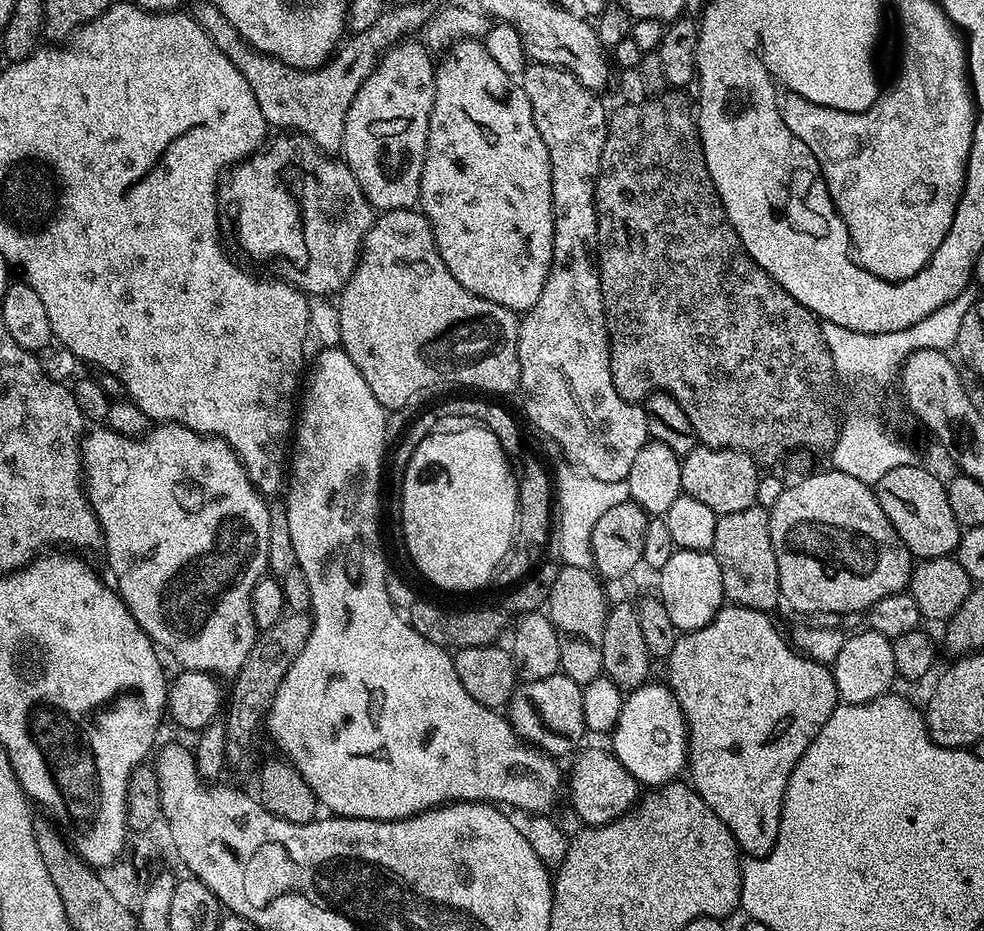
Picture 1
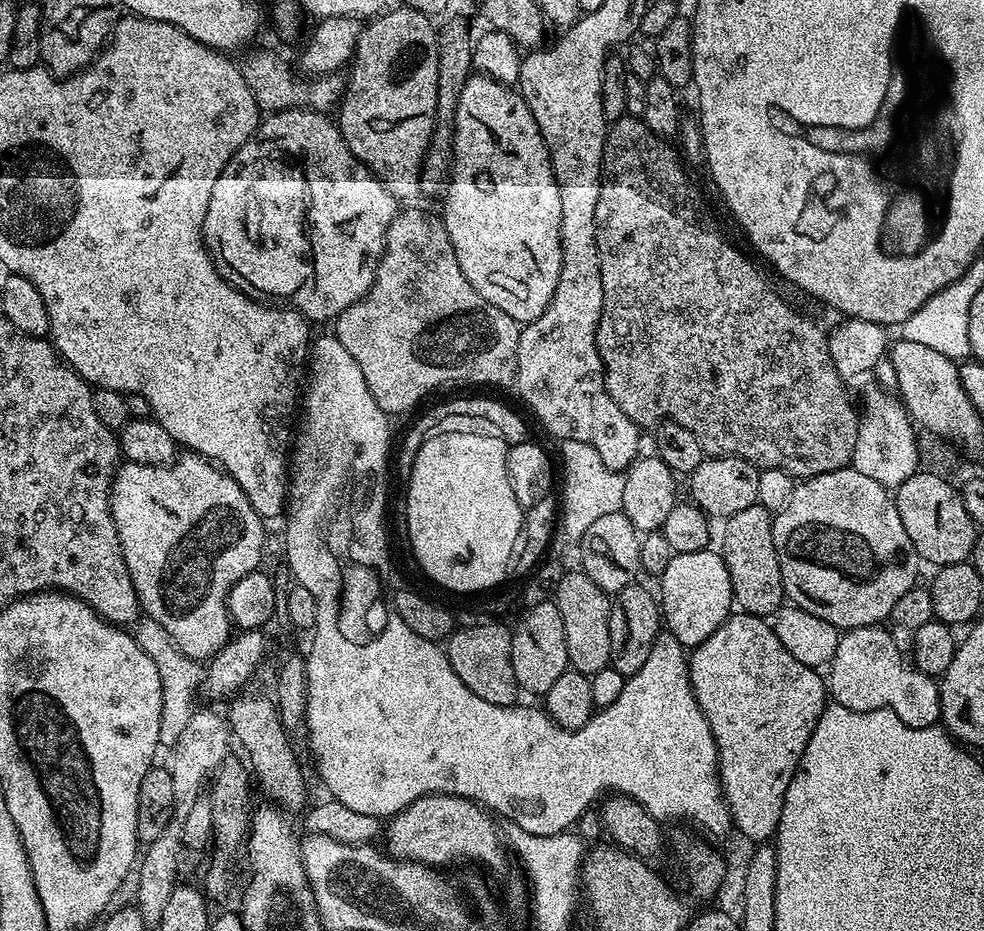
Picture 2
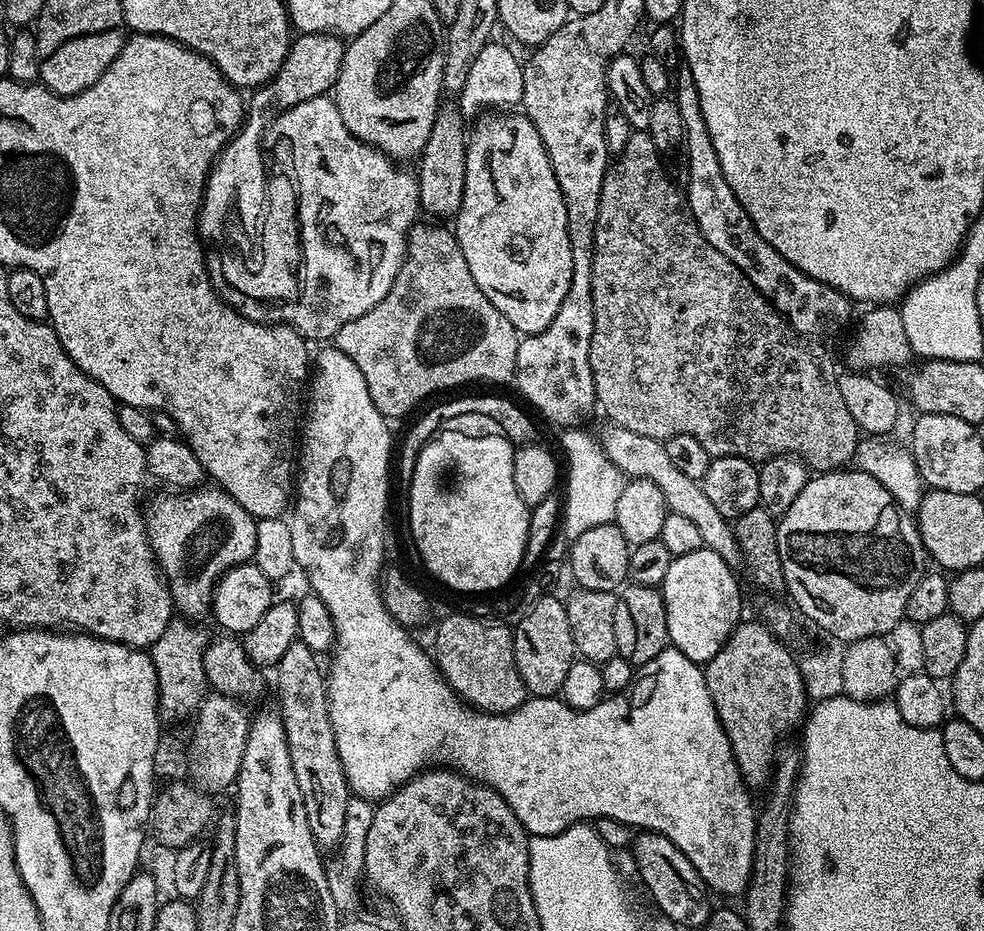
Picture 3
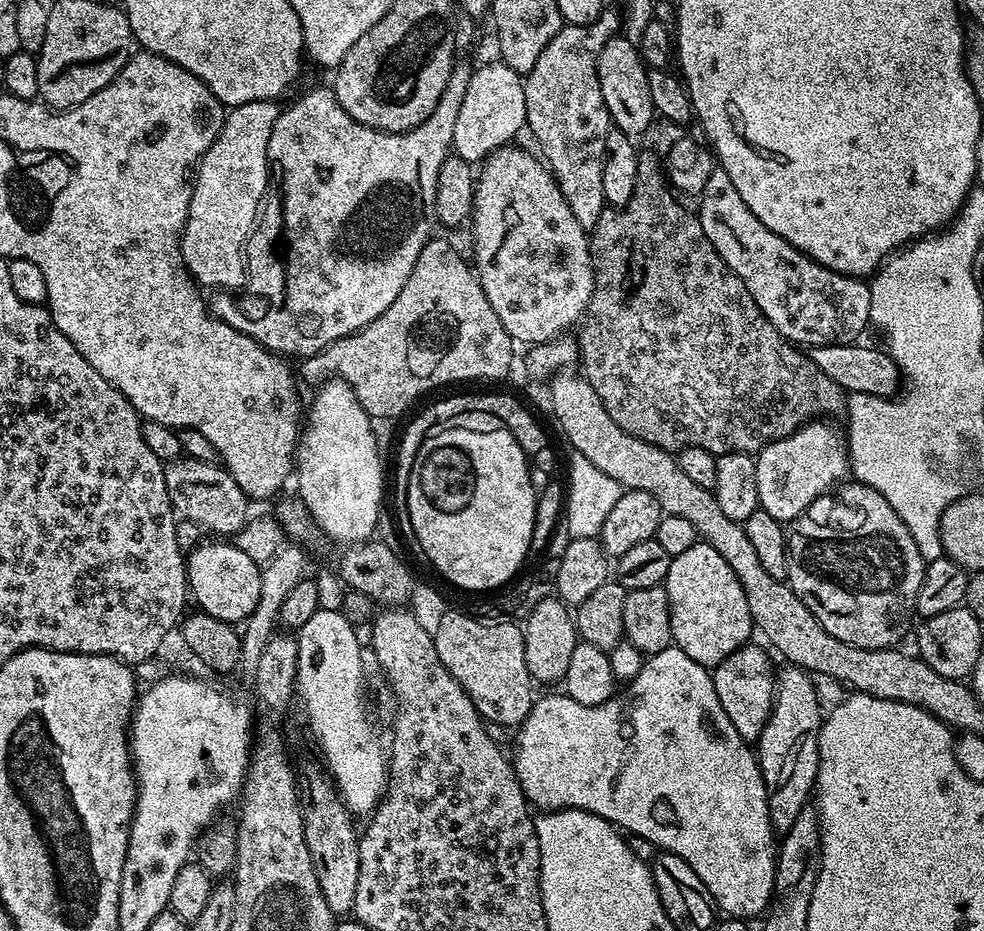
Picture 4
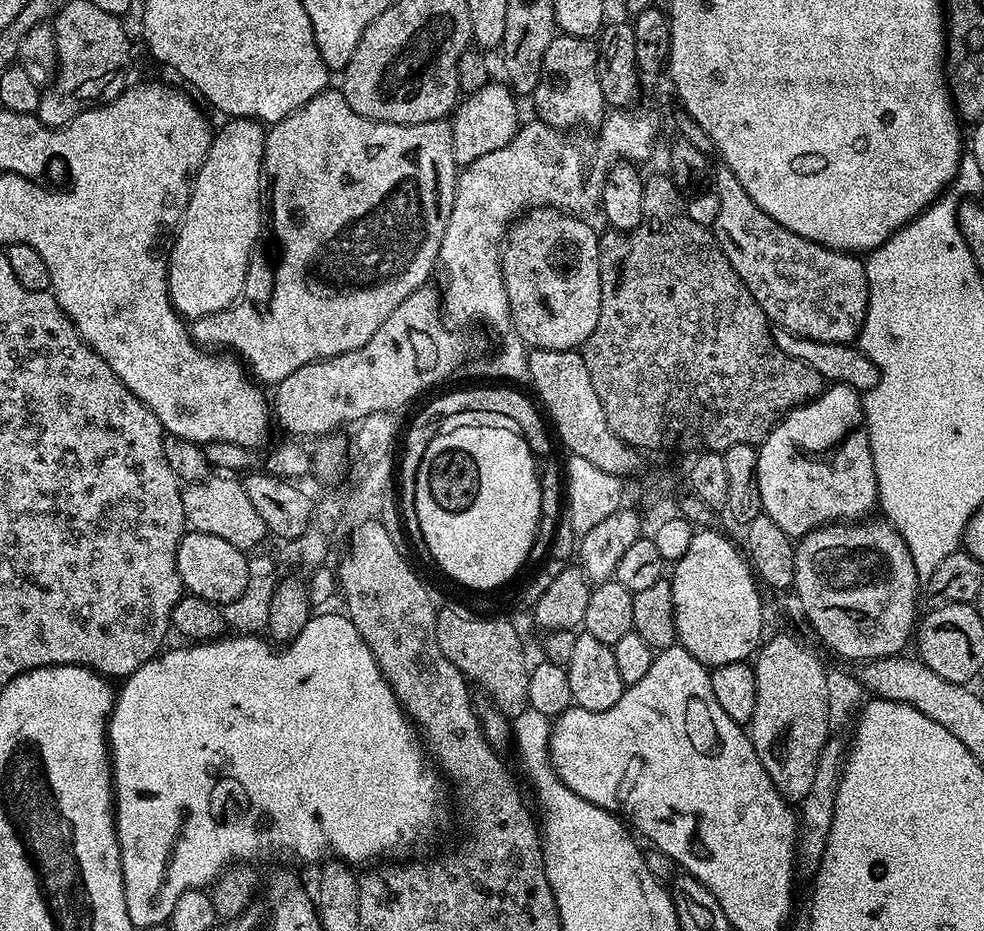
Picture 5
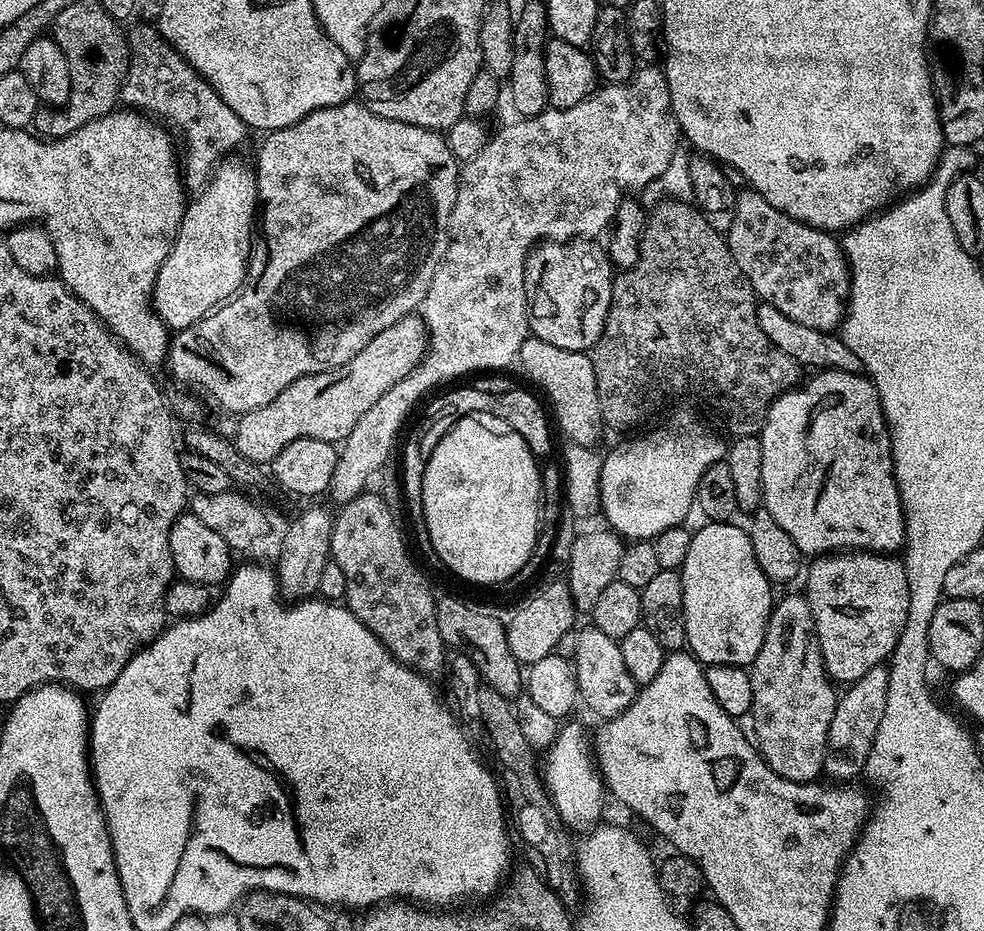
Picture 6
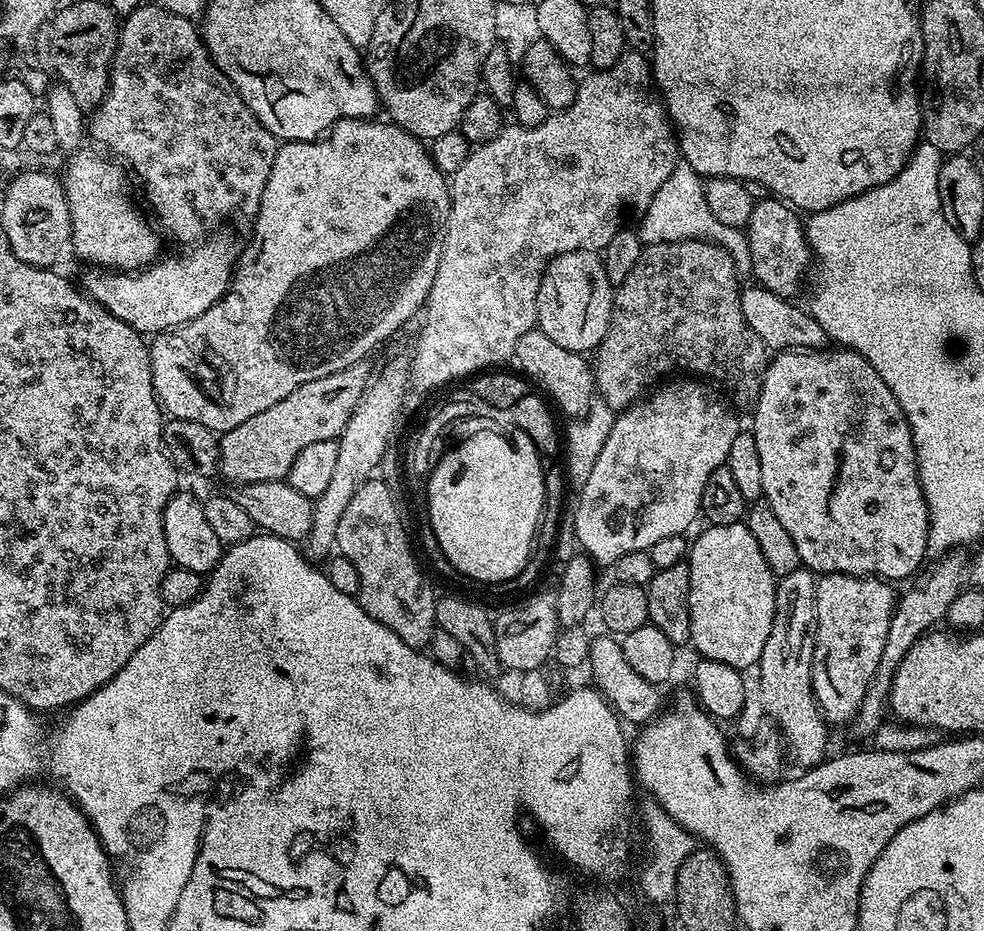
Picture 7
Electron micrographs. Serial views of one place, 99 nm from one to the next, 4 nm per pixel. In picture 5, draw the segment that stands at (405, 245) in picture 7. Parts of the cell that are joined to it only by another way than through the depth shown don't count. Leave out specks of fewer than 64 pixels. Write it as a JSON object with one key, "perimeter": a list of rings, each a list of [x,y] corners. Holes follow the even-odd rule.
{"perimeter":[[[325,90],[310,98],[306,106],[271,125],[264,137],[262,172],[267,183],[268,180],[272,183],[272,232],[280,243],[280,261],[277,259],[274,264],[272,297],[266,303],[268,313],[257,324],[240,324],[237,328],[234,321],[220,320],[224,318],[219,315],[194,320],[190,324],[192,339],[201,346],[233,344],[247,371],[264,386],[281,384],[287,376],[294,374],[294,370],[315,360],[329,360],[332,356],[358,350],[358,346],[366,346],[366,342],[374,338],[378,326],[382,326],[382,322],[386,322],[386,318],[390,318],[390,314],[394,314],[394,310],[398,310],[398,306],[402,306],[402,302],[406,302],[414,290],[425,287],[429,281],[432,267],[435,269],[440,259],[444,222],[454,206],[458,165],[452,149],[452,125],[447,119],[421,124],[387,124],[381,120],[367,120],[350,107],[343,91],[332,91]]]}

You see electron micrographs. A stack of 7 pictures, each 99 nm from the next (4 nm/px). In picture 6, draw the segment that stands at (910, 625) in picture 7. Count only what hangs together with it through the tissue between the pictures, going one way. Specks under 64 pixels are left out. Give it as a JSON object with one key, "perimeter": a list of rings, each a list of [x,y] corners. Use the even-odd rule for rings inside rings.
{"perimeter":[[[884,664],[866,670],[862,678],[843,689],[836,701],[834,718],[830,718],[830,730],[826,742],[823,775],[832,782],[852,782],[863,773],[870,758],[870,746],[874,746],[874,734],[878,734],[878,725],[886,711],[886,688],[890,686],[889,669]]]}

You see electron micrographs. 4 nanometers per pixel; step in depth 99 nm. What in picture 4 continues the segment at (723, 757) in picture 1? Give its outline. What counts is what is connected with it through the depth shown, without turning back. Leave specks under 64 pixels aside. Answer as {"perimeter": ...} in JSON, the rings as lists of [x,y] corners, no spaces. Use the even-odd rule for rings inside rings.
{"perimeter":[[[756,642],[746,643],[716,665],[712,672],[712,681],[718,694],[718,702],[722,702],[722,710],[726,710],[726,718],[734,722],[734,730],[738,730],[738,734],[742,734],[744,740],[759,741],[772,712],[774,667],[772,668],[771,658],[756,645]]]}

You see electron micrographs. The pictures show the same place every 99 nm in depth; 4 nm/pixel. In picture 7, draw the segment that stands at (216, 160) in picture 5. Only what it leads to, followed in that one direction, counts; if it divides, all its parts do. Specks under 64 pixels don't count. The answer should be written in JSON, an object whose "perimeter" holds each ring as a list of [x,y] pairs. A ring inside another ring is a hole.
{"perimeter":[[[220,231],[205,235],[195,246],[181,251],[184,252],[181,256],[172,256],[169,260],[161,259],[143,270],[105,270],[99,266],[89,267],[84,276],[84,284],[82,283],[83,291],[88,299],[110,310],[114,318],[126,322],[138,333],[163,334],[172,331],[173,328],[181,328],[183,324],[206,314],[206,310],[220,303],[230,290],[234,275],[232,267],[236,264],[236,256],[238,260],[238,248],[232,245],[232,240],[226,233]]]}

